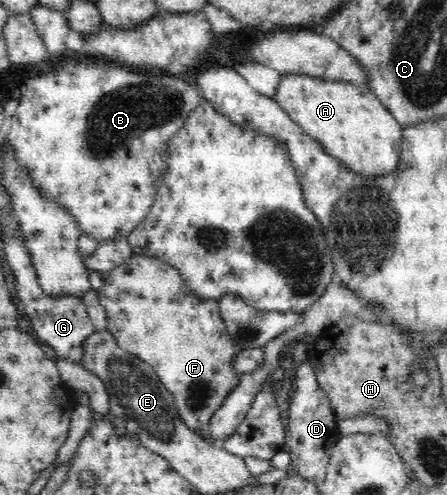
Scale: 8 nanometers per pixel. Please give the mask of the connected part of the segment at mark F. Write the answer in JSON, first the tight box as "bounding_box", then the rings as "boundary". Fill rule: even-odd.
{"bounding_box":[96,254,241,432],"boundary":[[[133,254],[128,260],[125,260],[117,269],[107,273],[104,276],[105,285],[96,291],[100,304],[103,305],[106,311],[106,316],[108,317],[108,324],[106,329],[109,330],[114,336],[117,344],[121,349],[133,356],[137,356],[141,361],[148,363],[159,376],[161,383],[171,392],[174,398],[174,404],[178,409],[179,417],[185,422],[185,425],[189,426],[189,429],[196,430],[198,432],[205,432],[205,426],[210,422],[211,416],[221,407],[225,397],[237,387],[237,381],[239,381],[239,374],[233,366],[233,361],[235,361],[235,356],[241,353],[241,347],[232,341],[229,337],[229,332],[225,327],[225,322],[221,317],[221,310],[219,309],[218,300],[211,298],[202,298],[193,295],[187,288],[185,288],[185,283],[182,281],[178,270],[173,268],[167,262],[157,259],[156,257],[141,256]]]}

